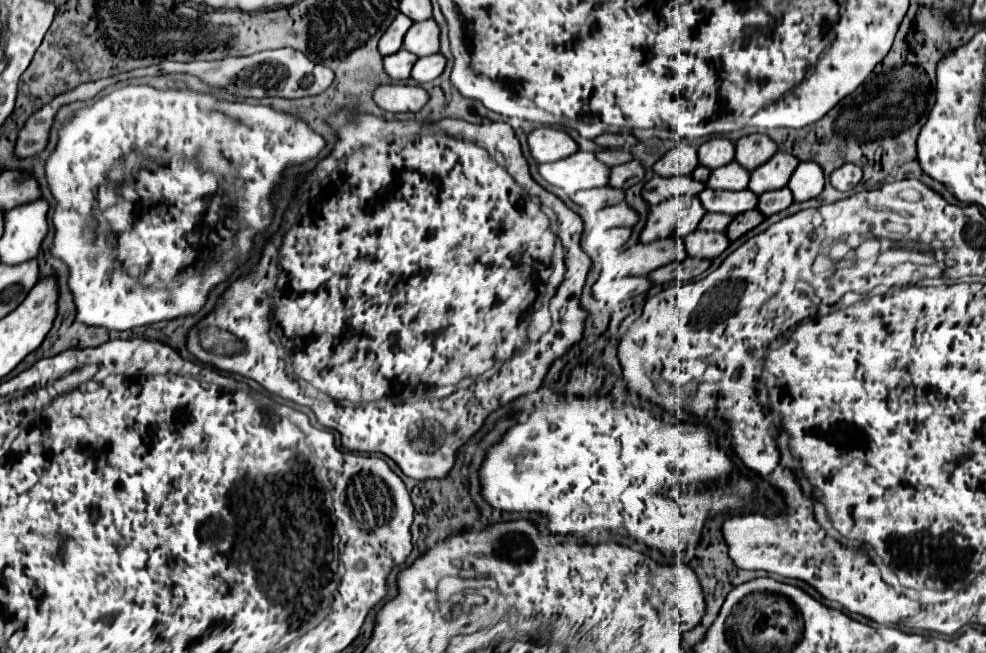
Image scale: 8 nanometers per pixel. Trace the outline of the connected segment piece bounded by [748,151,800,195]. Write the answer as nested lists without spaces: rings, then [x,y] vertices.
[[[778,151],[770,161],[766,161],[764,165],[756,167],[750,175],[750,183],[748,189],[752,189],[754,193],[766,193],[772,189],[782,189],[788,185],[794,169],[798,167],[798,159],[792,153],[784,153]]]

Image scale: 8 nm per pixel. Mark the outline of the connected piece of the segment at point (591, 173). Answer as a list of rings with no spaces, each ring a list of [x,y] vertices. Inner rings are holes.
[[[576,151],[566,159],[554,163],[542,163],[540,173],[548,183],[566,189],[568,195],[574,195],[580,189],[594,189],[608,185],[610,167],[598,161],[594,153]]]

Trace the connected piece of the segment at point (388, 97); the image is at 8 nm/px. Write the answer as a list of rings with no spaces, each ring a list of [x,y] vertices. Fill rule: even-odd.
[[[388,83],[380,85],[374,91],[374,99],[384,111],[408,113],[408,111],[420,111],[428,103],[428,93],[420,85]]]

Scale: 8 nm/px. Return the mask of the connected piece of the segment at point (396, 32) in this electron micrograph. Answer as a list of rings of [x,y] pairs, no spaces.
[[[398,13],[396,19],[392,21],[392,25],[388,27],[388,31],[382,35],[380,39],[380,45],[378,45],[378,51],[386,57],[390,53],[396,53],[400,47],[402,47],[402,39],[406,35],[406,31],[412,27],[412,19],[406,17],[404,13]]]

